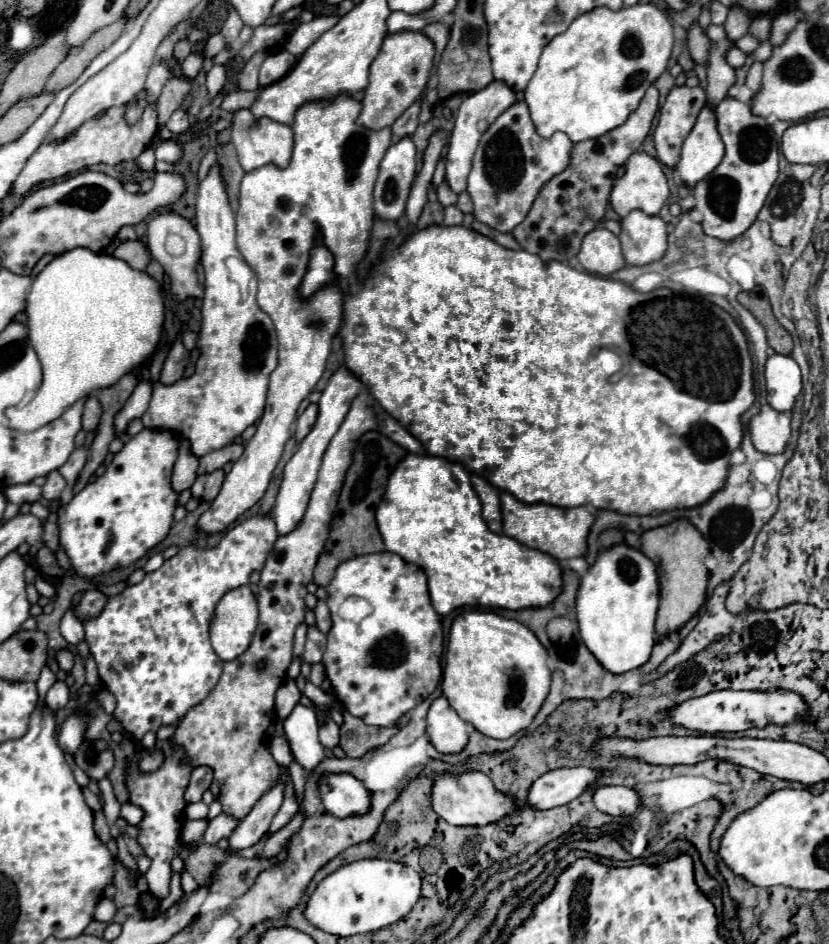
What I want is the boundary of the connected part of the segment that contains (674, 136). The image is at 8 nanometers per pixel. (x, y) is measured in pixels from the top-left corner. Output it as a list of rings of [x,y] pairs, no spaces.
[[[675,86],[661,112],[659,124],[653,132],[657,160],[663,162],[667,168],[675,168],[681,154],[681,144],[689,136],[691,128],[697,122],[699,112],[705,108],[705,90],[695,86]]]

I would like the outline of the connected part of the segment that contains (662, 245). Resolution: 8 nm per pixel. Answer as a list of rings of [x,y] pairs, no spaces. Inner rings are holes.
[[[631,212],[621,220],[623,258],[627,266],[645,266],[657,262],[667,252],[667,226],[659,216]]]

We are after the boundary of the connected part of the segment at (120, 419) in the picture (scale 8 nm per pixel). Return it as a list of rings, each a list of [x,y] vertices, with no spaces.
[[[141,380],[137,384],[137,388],[133,390],[133,394],[129,396],[129,400],[125,402],[125,406],[117,412],[115,416],[115,434],[121,436],[125,434],[127,426],[131,420],[135,418],[141,418],[149,406],[149,400],[151,400],[151,392],[153,392],[153,382],[151,380]]]

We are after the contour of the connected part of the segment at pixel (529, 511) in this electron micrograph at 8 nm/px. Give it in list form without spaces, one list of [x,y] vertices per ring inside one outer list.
[[[503,492],[501,512],[503,512],[503,534],[515,538],[519,544],[551,554],[559,562],[575,556],[585,556],[587,552],[587,536],[595,522],[595,512],[587,506],[557,508],[549,504],[521,504],[513,494]]]

